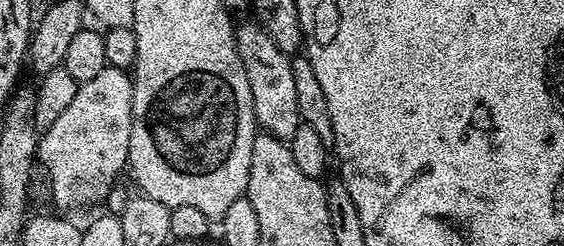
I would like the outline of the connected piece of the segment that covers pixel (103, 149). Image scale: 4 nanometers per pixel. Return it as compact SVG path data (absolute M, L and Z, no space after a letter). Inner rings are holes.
M108 67L96 79L81 82L70 106L39 136L36 161L46 168L55 210L82 209L109 195L114 180L124 173L130 160L133 98L131 74Z

